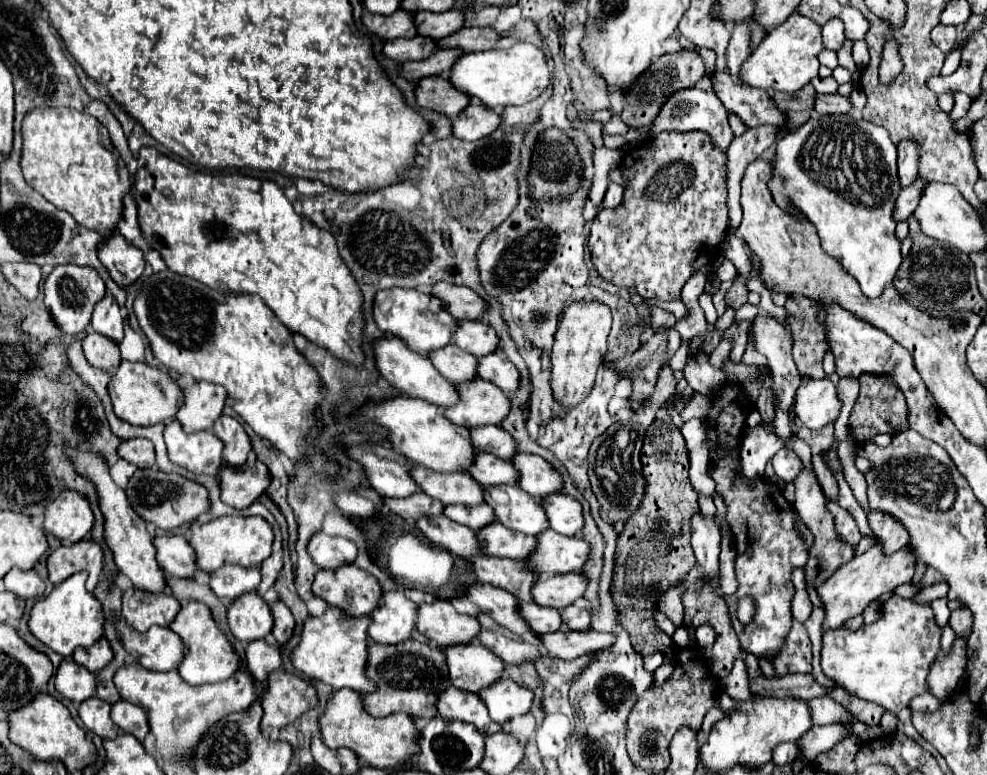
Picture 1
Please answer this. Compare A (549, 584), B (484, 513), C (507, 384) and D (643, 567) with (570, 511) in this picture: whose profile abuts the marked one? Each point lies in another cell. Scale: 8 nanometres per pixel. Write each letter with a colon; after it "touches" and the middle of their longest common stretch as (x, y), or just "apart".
A: apart
B: apart
C: apart
D: apart

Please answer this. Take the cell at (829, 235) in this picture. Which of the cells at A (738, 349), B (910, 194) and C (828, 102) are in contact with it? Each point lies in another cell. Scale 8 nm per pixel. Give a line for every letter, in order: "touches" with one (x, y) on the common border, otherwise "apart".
A: apart
B: touches (892, 207)
C: touches (832, 113)

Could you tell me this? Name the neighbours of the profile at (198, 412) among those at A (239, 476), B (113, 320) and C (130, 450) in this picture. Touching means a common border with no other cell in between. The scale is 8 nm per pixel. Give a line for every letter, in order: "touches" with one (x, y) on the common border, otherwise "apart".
A: apart
B: apart
C: apart

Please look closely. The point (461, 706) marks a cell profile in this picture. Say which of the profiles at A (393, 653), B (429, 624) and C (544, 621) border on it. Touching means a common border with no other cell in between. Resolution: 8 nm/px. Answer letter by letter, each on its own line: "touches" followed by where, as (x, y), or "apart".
A: touches (437, 699)
B: apart
C: apart

